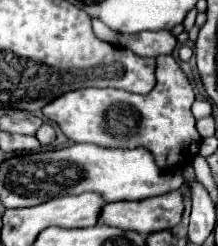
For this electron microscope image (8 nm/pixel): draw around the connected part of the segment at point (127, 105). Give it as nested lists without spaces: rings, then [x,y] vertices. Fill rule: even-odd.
[[[158,56],[156,58],[155,76],[156,86],[146,96],[124,92],[118,88],[84,88],[84,90],[68,92],[68,94],[62,94],[60,98],[54,98],[48,106],[44,106],[42,114],[48,120],[54,120],[72,142],[88,142],[88,144],[96,144],[96,146],[104,146],[104,148],[142,146],[156,158],[156,166],[162,172],[186,168],[198,156],[200,144],[202,144],[202,136],[196,130],[196,118],[190,110],[190,106],[194,102],[192,86],[188,82],[186,74],[182,72],[180,64],[172,56]]]

